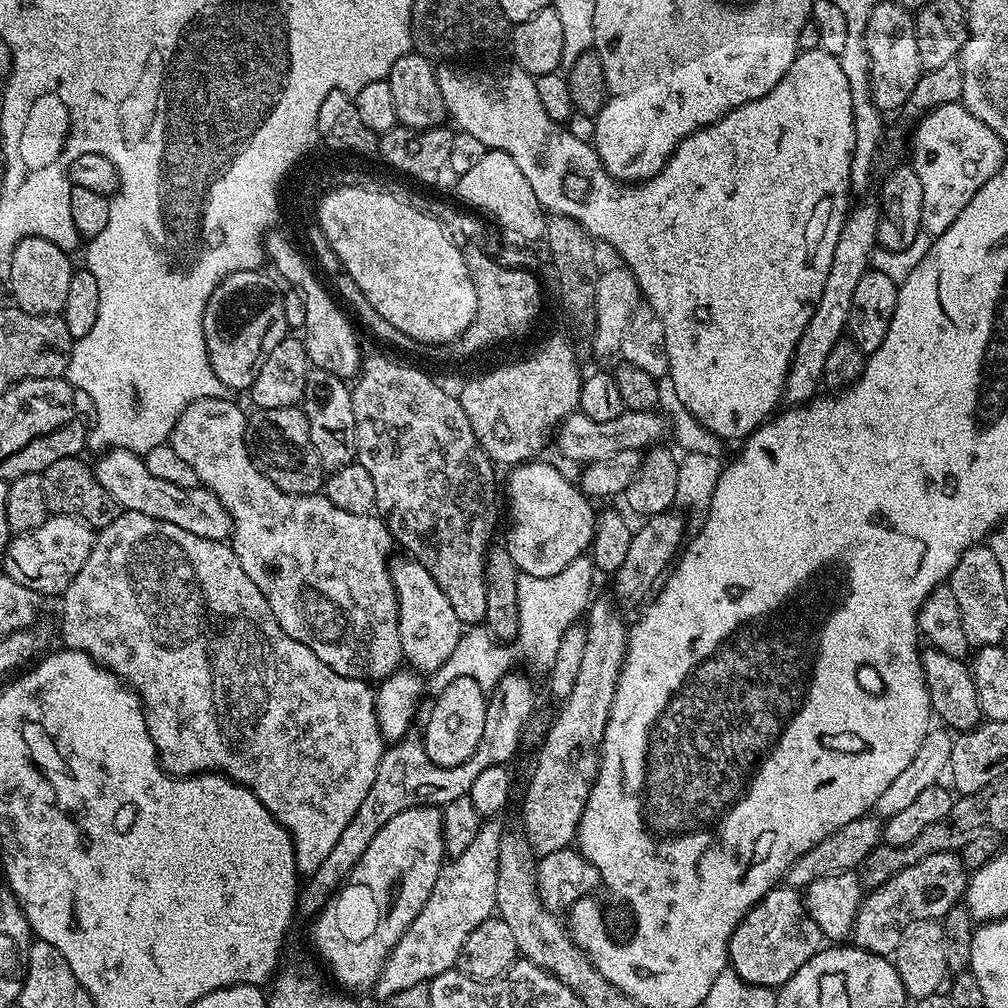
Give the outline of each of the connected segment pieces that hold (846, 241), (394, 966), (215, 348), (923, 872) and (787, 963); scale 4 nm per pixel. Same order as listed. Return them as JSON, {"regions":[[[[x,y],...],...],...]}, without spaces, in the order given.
{"regions":[[[[875,199],[864,200],[857,208],[855,205],[844,218],[844,225],[838,234],[838,246],[834,246],[834,262],[830,262],[826,286],[822,286],[822,298],[818,298],[814,314],[810,322],[806,322],[806,330],[802,330],[802,338],[792,356],[792,365],[788,367],[783,399],[788,400],[789,405],[807,404],[821,387],[826,370],[826,354],[830,354],[834,342],[845,335],[850,306],[854,303],[854,290],[862,274],[870,271],[870,257],[878,247],[876,235],[879,221],[880,205]]],[[[496,818],[485,819],[478,834],[474,834],[474,842],[470,842],[462,854],[451,857],[445,863],[426,904],[387,956],[387,962],[372,987],[378,999],[388,999],[400,990],[427,983],[438,974],[453,971],[462,950],[462,942],[470,938],[470,930],[474,930],[474,926],[482,926],[482,922],[494,915],[498,890],[498,854],[506,835],[506,829],[500,822]]],[[[263,271],[254,272],[235,272],[230,274],[221,282],[214,290],[214,294],[210,294],[210,298],[206,302],[206,310],[204,311],[204,337],[206,338],[206,350],[208,351],[208,361],[214,370],[214,374],[224,384],[225,389],[244,388],[251,389],[254,378],[258,378],[258,370],[262,370],[263,364],[266,362],[267,356],[274,351],[274,346],[278,346],[278,342],[282,342],[285,336],[289,335],[290,329],[286,322],[286,313],[282,310],[282,302],[284,301],[284,292],[276,289],[276,284],[268,276],[263,276]]],[[[952,850],[935,852],[916,860],[861,899],[852,927],[851,943],[867,952],[891,957],[900,945],[904,931],[914,922],[943,920],[944,915],[961,901],[969,875],[969,869],[965,868],[961,857]]],[[[774,886],[738,922],[728,943],[728,963],[731,971],[738,973],[747,984],[761,984],[764,988],[776,990],[794,974],[798,974],[798,970],[806,966],[806,962],[820,951],[824,943],[822,930],[818,930],[818,924],[814,918],[810,918],[803,895],[795,888]]]]}

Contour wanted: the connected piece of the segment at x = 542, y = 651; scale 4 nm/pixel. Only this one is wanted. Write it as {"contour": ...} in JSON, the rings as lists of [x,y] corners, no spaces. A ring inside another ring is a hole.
{"contour":[[[583,555],[570,562],[566,569],[550,578],[534,578],[521,573],[518,578],[519,630],[531,662],[542,672],[549,671],[562,642],[564,631],[575,625],[576,615],[583,613],[592,598],[592,578],[596,572],[592,561]]]}

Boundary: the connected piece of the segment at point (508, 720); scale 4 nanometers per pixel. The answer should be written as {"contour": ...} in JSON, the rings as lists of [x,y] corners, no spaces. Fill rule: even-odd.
{"contour":[[[515,674],[503,676],[488,696],[482,742],[478,742],[478,750],[474,750],[474,754],[470,754],[470,758],[466,758],[462,766],[439,768],[426,754],[423,739],[405,738],[395,741],[384,753],[378,766],[378,774],[374,778],[374,786],[370,786],[370,794],[366,794],[366,802],[362,802],[358,814],[350,818],[350,826],[342,830],[342,838],[338,838],[334,850],[330,850],[330,854],[322,858],[322,866],[318,866],[318,870],[307,877],[305,884],[308,885],[299,889],[299,911],[305,912],[308,918],[315,917],[336,889],[347,880],[362,854],[366,854],[366,846],[374,842],[374,834],[378,834],[378,830],[382,830],[382,826],[386,826],[386,822],[390,822],[394,814],[407,808],[443,806],[454,802],[454,798],[462,798],[468,794],[470,786],[474,786],[474,778],[478,778],[482,770],[499,764],[511,765],[511,760],[520,748],[520,738],[524,732],[526,734],[533,719],[531,716],[535,708],[536,692],[532,689],[531,682],[526,677]]]}

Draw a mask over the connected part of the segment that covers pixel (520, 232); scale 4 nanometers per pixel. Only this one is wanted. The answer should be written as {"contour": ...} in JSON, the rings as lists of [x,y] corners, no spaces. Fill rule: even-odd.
{"contour":[[[497,148],[488,150],[484,157],[479,159],[479,163],[471,167],[469,171],[462,174],[455,181],[456,192],[460,195],[460,200],[469,209],[477,213],[492,216],[492,220],[500,228],[505,228],[512,236],[520,242],[530,242],[526,240],[536,240],[545,235],[546,213],[543,206],[538,202],[538,197],[534,195],[534,190],[530,182],[526,182],[522,175],[522,169],[514,163],[514,158]]]}

